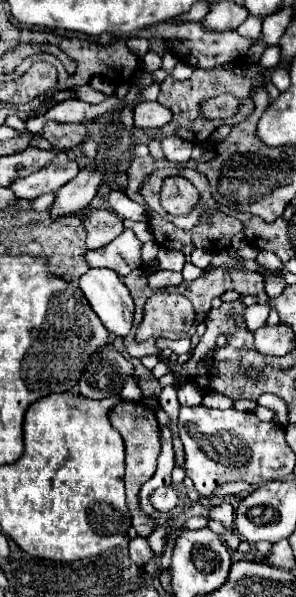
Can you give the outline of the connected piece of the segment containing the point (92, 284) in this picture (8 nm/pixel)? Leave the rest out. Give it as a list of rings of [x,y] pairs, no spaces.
[[[90,268],[80,276],[80,288],[102,324],[114,336],[124,338],[132,328],[134,302],[122,278],[108,268]]]

